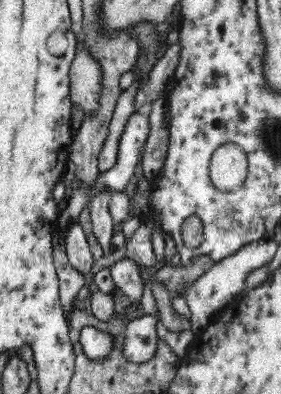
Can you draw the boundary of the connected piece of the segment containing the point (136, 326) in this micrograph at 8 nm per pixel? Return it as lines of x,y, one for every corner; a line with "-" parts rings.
160,313
133,318
126,327
123,355
130,362
148,362
156,350
156,322

